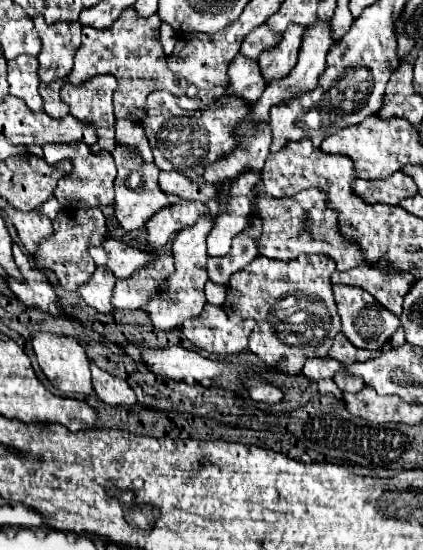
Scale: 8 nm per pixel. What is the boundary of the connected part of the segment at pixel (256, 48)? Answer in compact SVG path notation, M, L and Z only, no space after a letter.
M263 24L263 26L259 26L257 30L253 30L253 32L249 34L249 38L245 38L245 42L241 44L239 54L243 54L243 56L249 58L249 60L257 60L263 50L269 50L269 48L277 46L279 40L281 40L281 38L277 38L277 34L273 34L273 32Z

